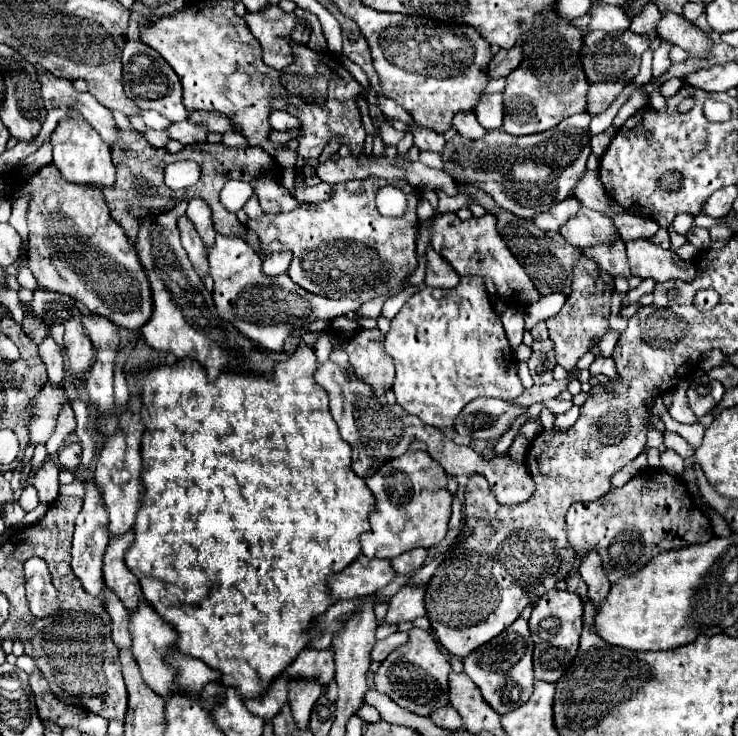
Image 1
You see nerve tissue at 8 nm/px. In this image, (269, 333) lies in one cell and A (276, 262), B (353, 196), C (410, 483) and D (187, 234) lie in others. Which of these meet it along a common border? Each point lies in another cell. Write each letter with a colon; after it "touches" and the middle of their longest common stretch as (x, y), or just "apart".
A: touches (266, 274)
B: touches (300, 285)
C: apart
D: touches (207, 260)

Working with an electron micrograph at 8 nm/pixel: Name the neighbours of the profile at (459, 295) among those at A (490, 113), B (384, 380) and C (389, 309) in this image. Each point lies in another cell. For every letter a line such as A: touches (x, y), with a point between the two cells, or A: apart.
A: apart
B: touches (392, 359)
C: touches (404, 304)

